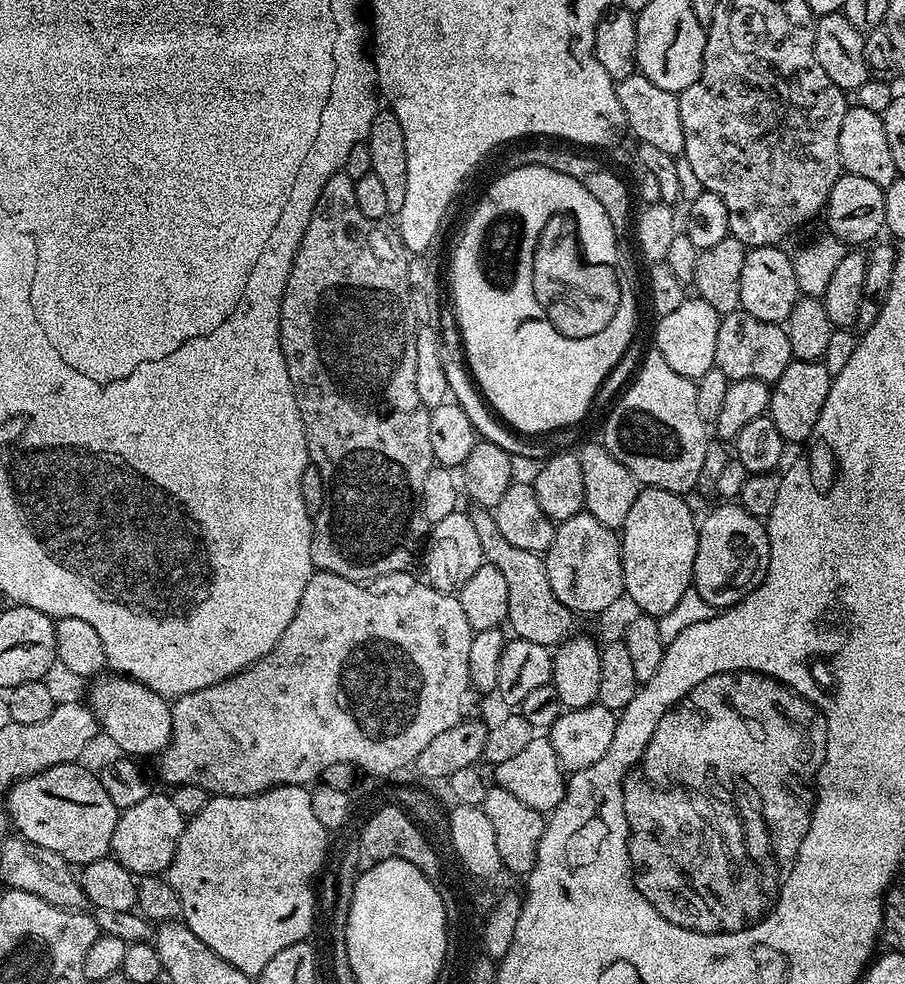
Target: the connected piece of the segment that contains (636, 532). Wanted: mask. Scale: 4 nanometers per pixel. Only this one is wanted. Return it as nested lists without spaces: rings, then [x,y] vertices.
[[[641,487],[619,533],[624,590],[643,615],[659,618],[670,614],[682,594],[692,587],[698,520],[692,517],[692,508],[684,500],[687,499],[679,492]]]

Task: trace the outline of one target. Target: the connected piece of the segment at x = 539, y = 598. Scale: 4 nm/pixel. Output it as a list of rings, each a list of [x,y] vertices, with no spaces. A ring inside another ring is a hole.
[[[476,506],[471,509],[470,515],[485,561],[496,566],[505,577],[506,587],[509,589],[506,622],[514,630],[513,635],[519,640],[537,642],[547,648],[563,643],[575,631],[576,616],[568,607],[563,607],[550,590],[550,580],[541,553],[521,550],[519,546],[511,544],[498,530],[498,522],[494,522],[489,509]]]

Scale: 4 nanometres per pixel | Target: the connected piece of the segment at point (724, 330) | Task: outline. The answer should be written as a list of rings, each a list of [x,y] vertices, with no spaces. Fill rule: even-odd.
[[[743,310],[725,313],[721,317],[715,362],[730,382],[758,378],[769,384],[775,383],[793,358],[788,331],[783,325],[762,322]]]

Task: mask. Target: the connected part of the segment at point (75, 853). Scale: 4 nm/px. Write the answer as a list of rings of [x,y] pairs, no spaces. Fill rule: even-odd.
[[[73,762],[47,768],[13,784],[6,793],[11,827],[25,840],[34,842],[38,846],[46,846],[46,850],[54,850],[54,854],[58,854],[73,866],[83,866],[95,860],[103,860],[111,853],[112,835],[118,815],[114,802],[110,802],[110,794],[102,790],[99,775],[95,771],[91,772],[90,769],[83,768],[82,765],[83,763]]]

